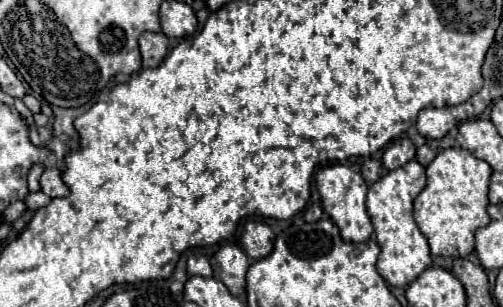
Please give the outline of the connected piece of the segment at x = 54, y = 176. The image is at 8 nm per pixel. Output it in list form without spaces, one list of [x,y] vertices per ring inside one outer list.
[[[51,167],[51,169],[45,169],[43,175],[41,175],[41,191],[45,195],[49,195],[51,199],[53,197],[67,197],[69,189],[67,185],[63,183],[61,179],[61,171],[57,167]]]

